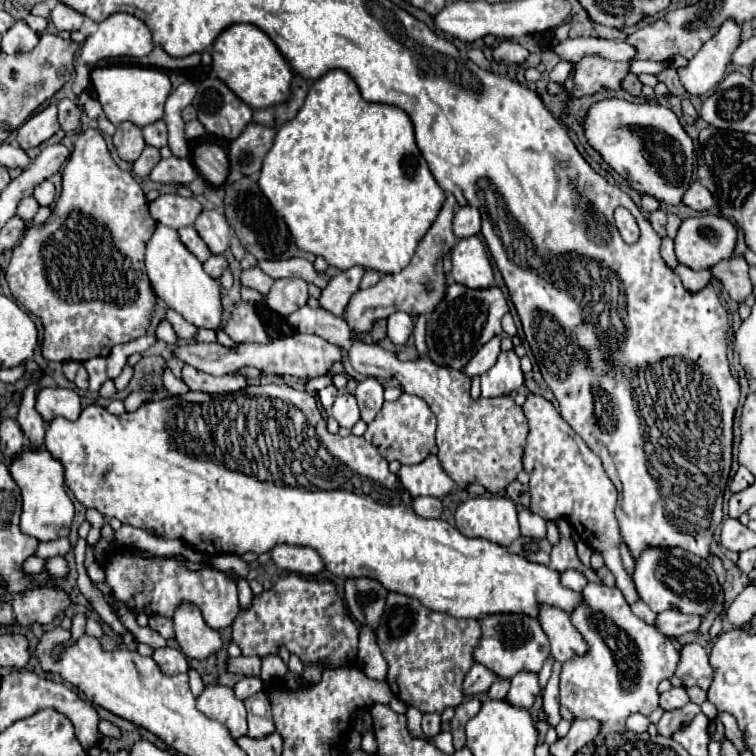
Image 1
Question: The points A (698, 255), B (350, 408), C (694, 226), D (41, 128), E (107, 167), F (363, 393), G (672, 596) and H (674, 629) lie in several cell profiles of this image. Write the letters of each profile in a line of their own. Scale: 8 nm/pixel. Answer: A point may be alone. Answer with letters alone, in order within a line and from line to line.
A C
B
D
E
F
G
H

